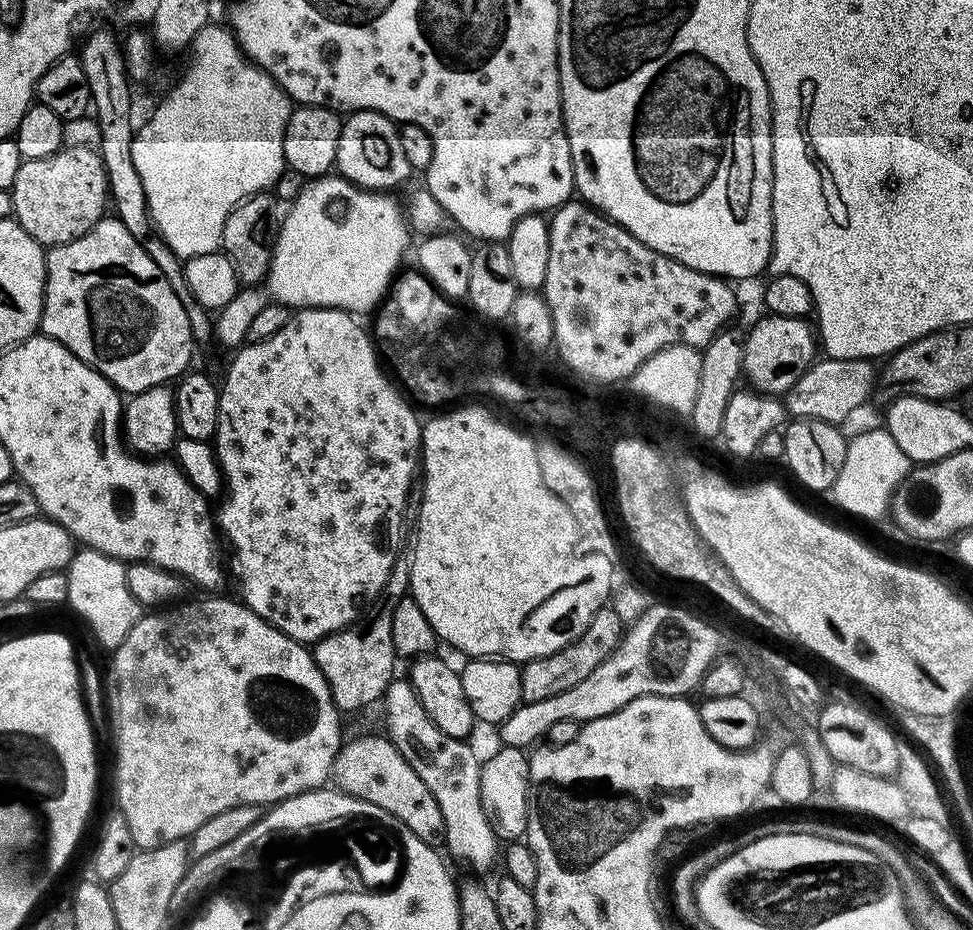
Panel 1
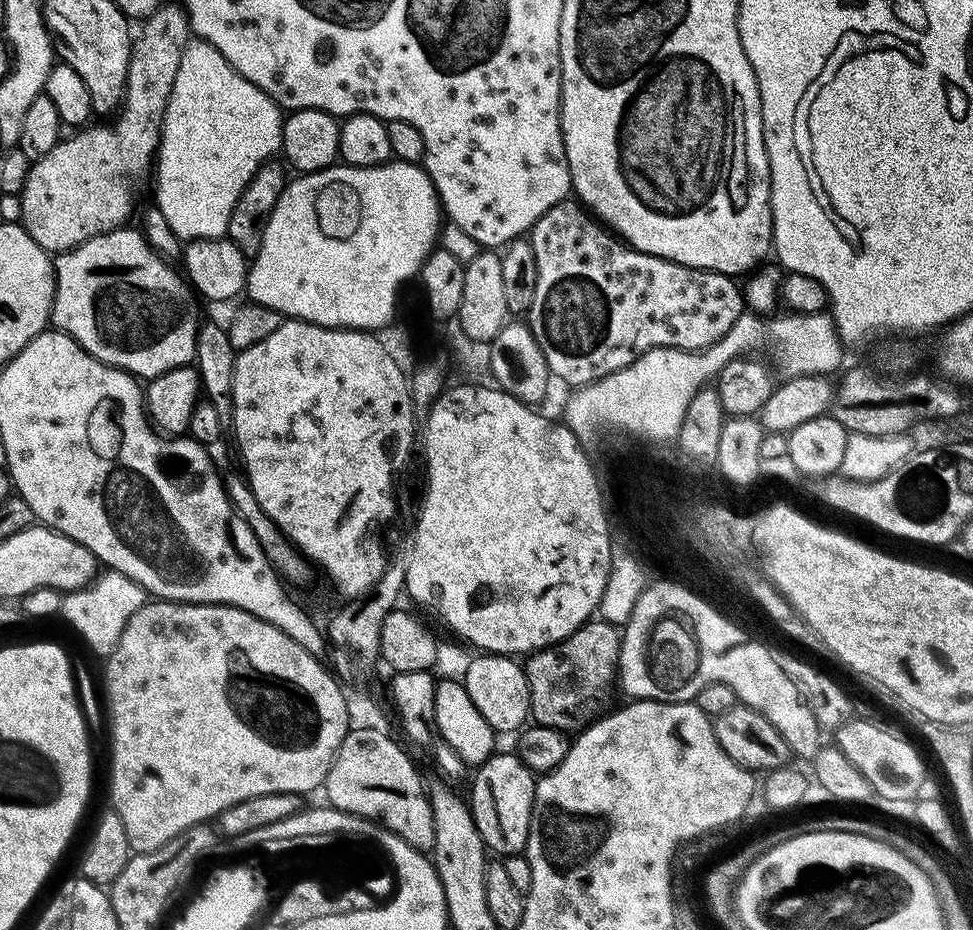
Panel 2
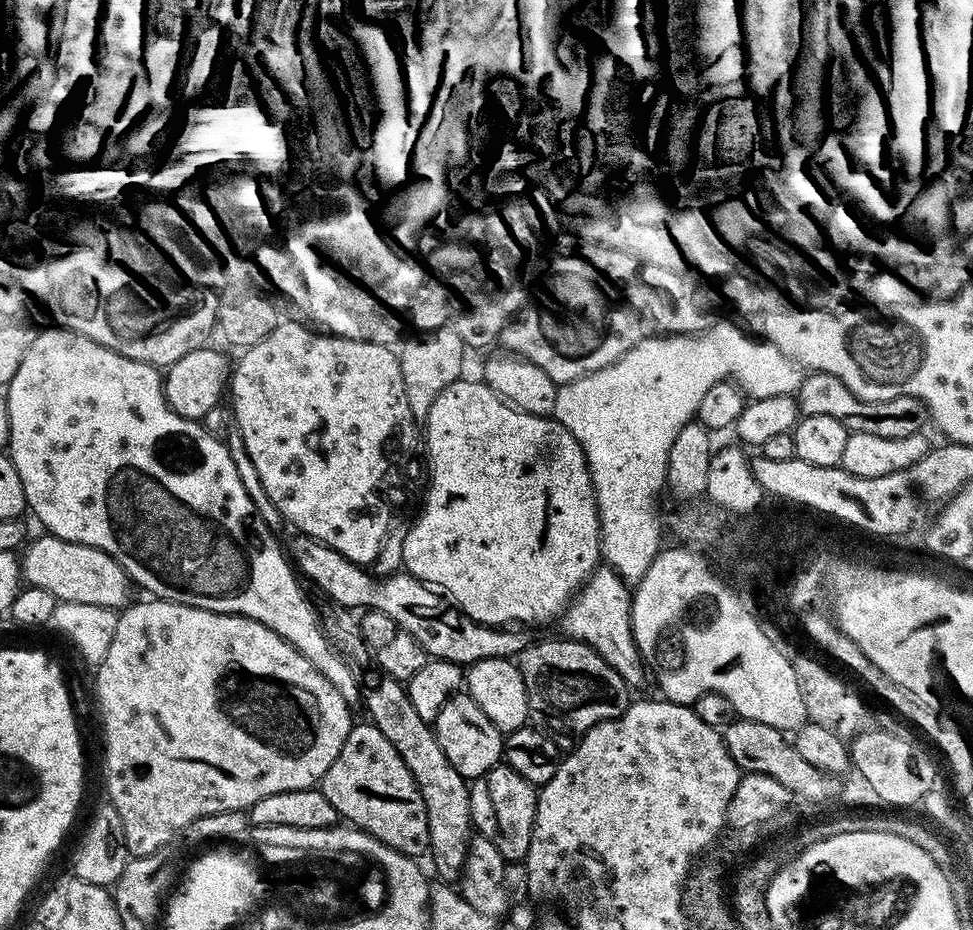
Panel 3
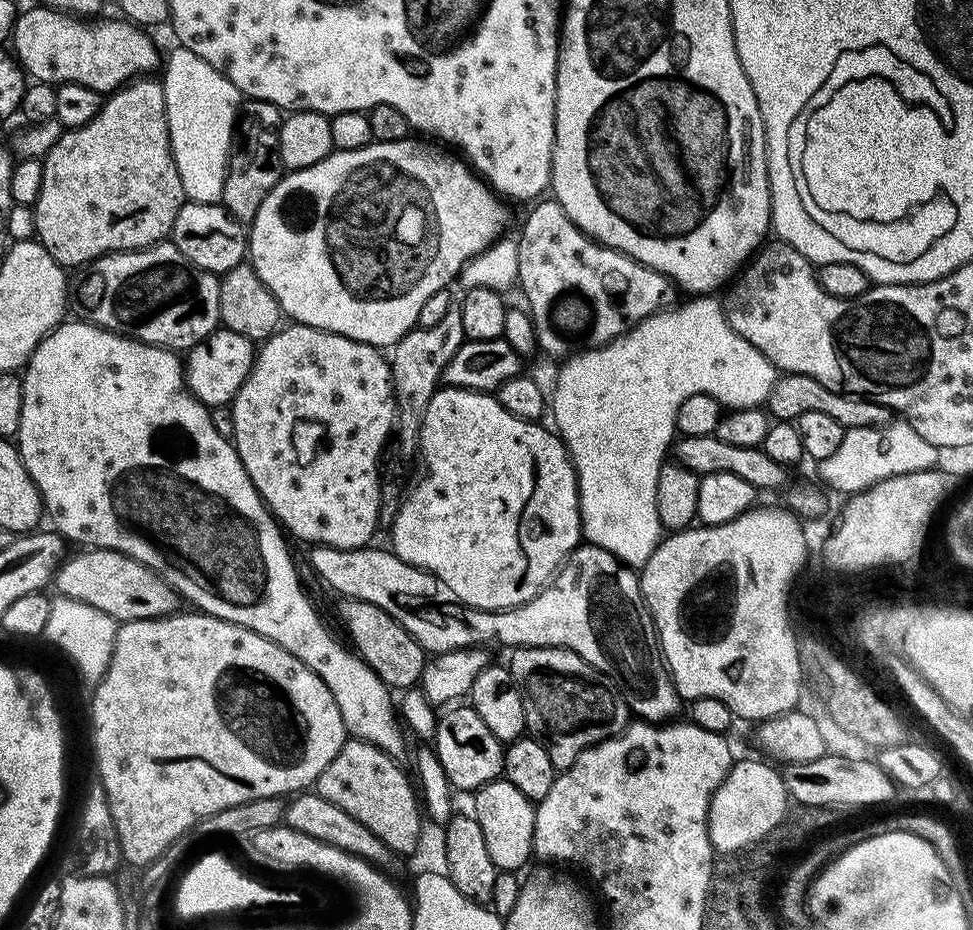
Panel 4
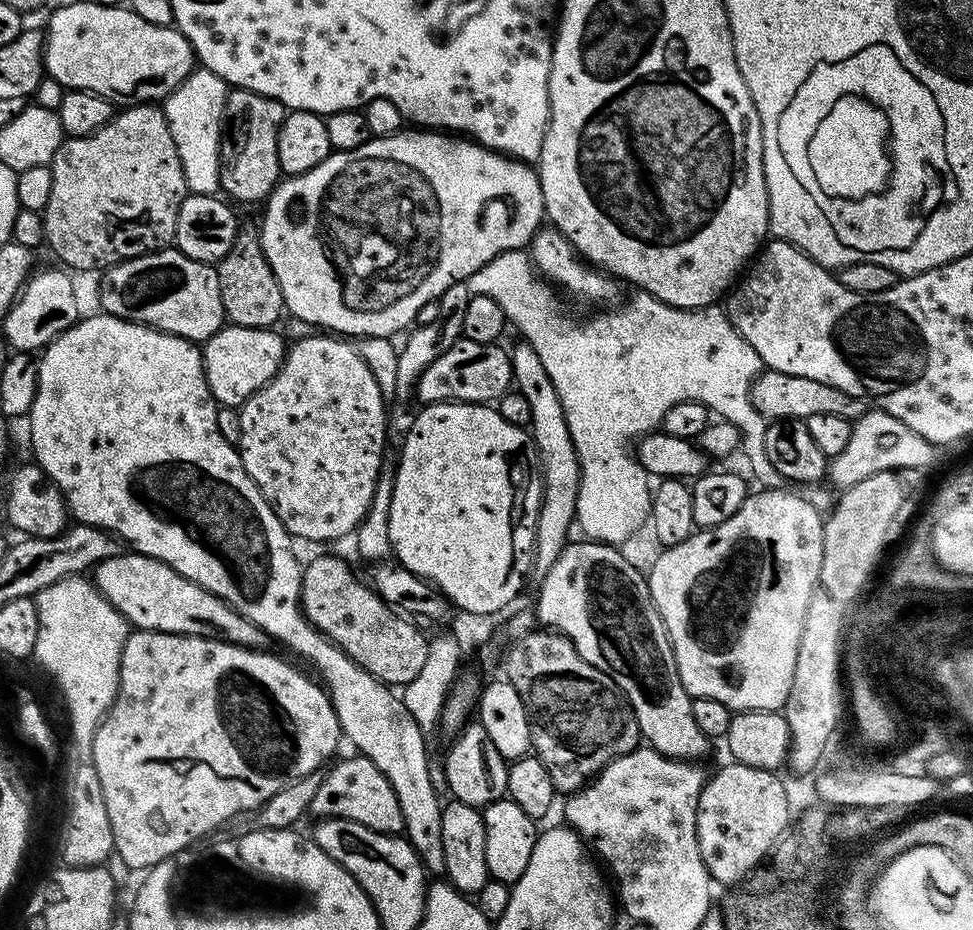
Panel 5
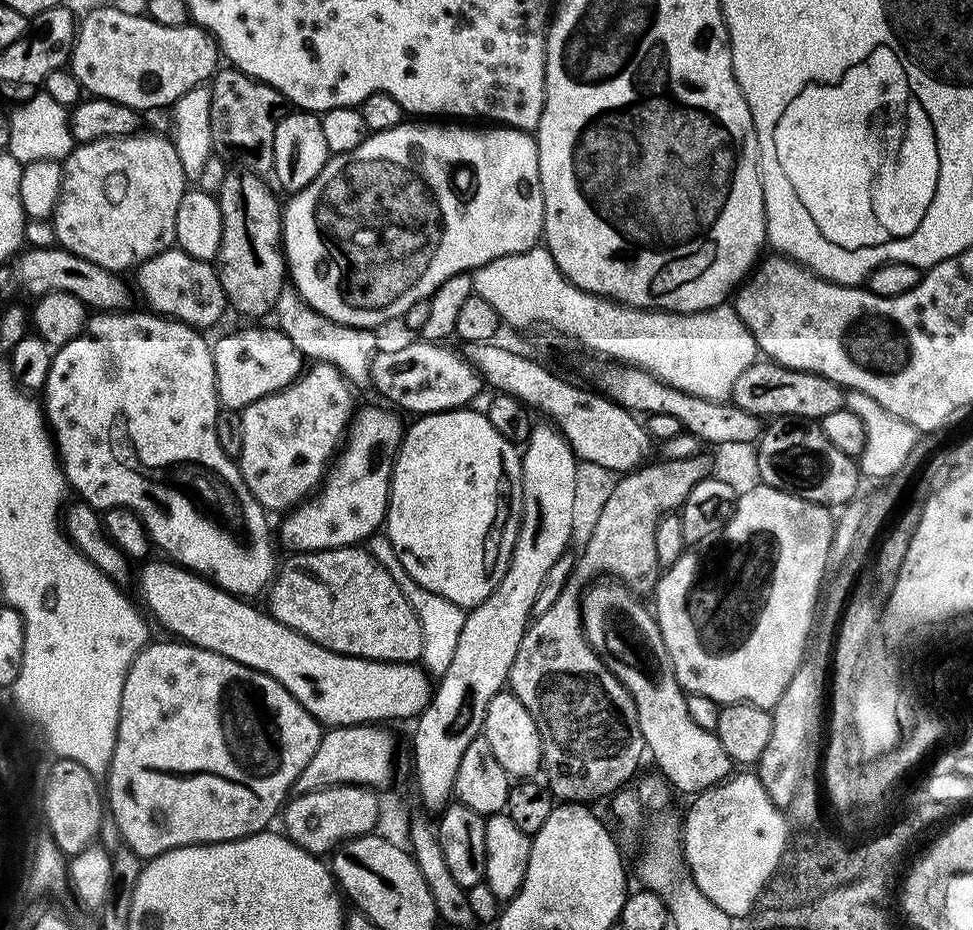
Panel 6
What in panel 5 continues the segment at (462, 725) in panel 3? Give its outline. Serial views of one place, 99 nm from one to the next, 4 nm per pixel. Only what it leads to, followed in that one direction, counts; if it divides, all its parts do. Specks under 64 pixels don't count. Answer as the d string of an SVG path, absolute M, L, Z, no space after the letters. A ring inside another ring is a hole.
M469 722L455 733L452 745L448 748L448 753L442 757L444 765L444 782L447 791L452 791L451 795L457 800L466 802L470 806L483 809L490 802L501 799L508 791L508 765L509 761L505 760L502 754L498 754L494 742L490 742L490 734L486 734L486 730L479 722Z

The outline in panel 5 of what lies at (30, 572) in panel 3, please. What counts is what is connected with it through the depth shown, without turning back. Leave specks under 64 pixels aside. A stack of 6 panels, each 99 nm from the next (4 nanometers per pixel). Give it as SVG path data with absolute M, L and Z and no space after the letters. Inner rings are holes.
M128 550L109 560L101 560L94 569L94 583L133 629L179 636L205 636L257 650L269 647L270 637L254 626L254 622L238 614L224 600L202 590L202 586L190 582L190 578L182 578L182 574L158 558Z

